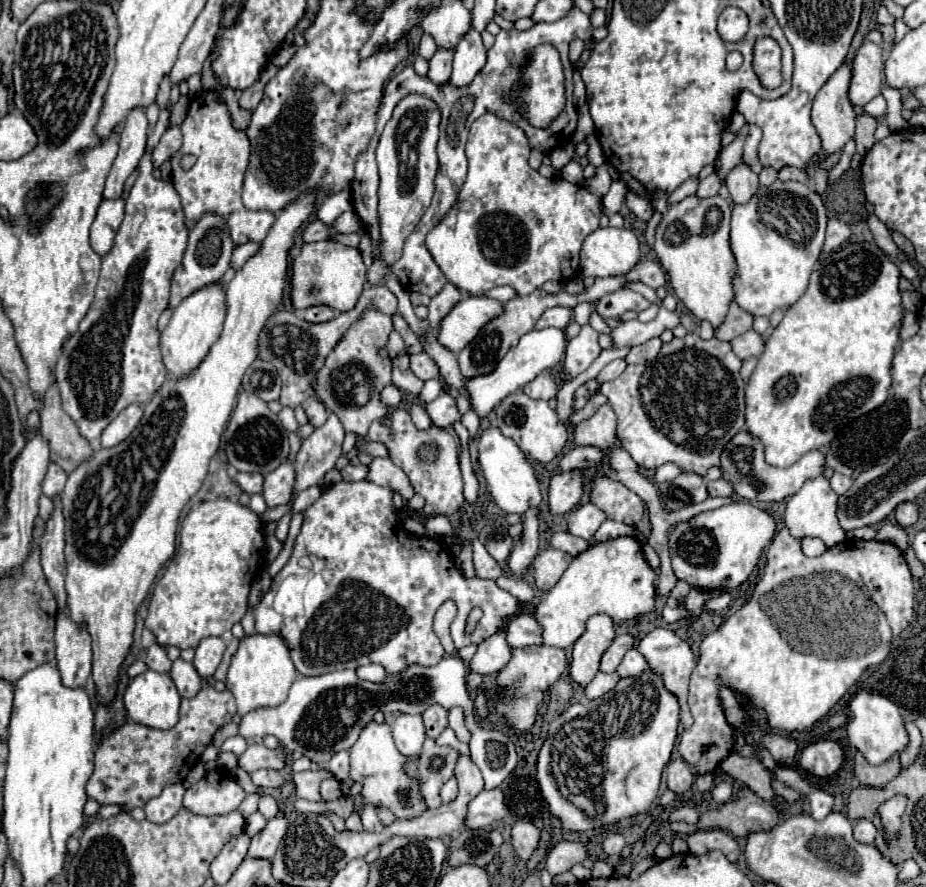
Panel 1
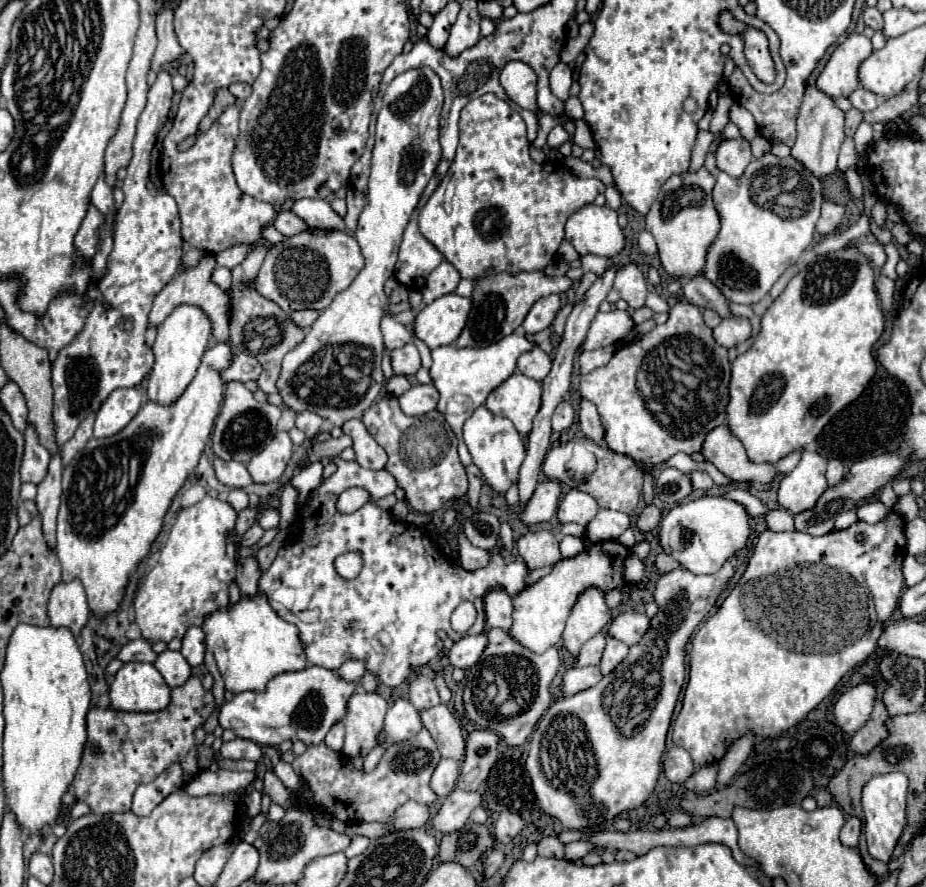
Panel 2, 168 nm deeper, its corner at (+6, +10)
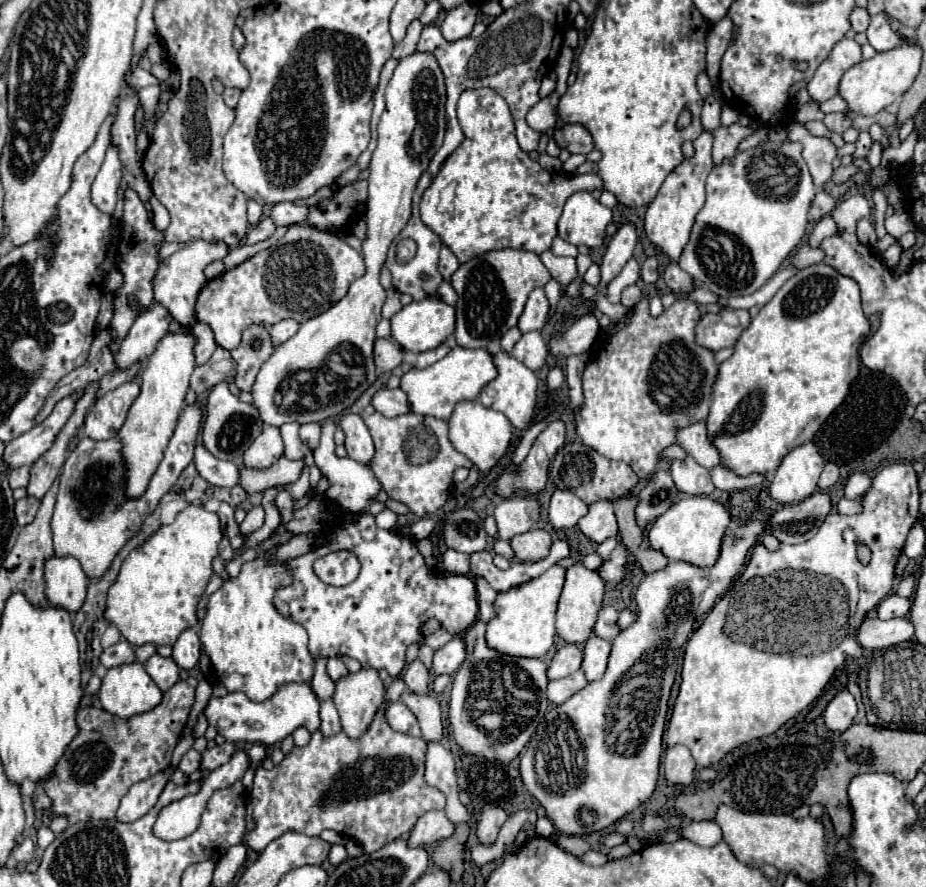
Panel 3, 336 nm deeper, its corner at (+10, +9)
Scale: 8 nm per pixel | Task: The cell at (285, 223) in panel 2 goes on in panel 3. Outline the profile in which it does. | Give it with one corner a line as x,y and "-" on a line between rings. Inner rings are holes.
265,217
265,219
261,219
255,227
249,229
245,243
259,243
259,241
265,241
265,239
269,239
273,233
275,233
275,225
273,225
273,221
269,221
269,217

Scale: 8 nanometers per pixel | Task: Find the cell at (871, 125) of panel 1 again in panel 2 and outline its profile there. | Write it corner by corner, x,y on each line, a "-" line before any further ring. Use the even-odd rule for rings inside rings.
855,108
847,110
847,112
845,112
845,134
847,134
847,136
853,136
855,130
857,130
857,126
859,126
861,122
863,122
863,114
861,114
861,112
857,112

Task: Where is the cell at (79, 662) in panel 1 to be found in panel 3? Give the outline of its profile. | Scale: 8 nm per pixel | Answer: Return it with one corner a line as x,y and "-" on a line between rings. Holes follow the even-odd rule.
53,557
45,563
45,595
51,605
77,613
85,603
87,577
73,557

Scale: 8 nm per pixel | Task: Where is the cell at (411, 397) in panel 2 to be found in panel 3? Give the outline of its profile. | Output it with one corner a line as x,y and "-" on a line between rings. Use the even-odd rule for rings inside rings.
381,389
373,397
373,407
383,413
385,417
397,417
409,413
409,399
405,397
403,389

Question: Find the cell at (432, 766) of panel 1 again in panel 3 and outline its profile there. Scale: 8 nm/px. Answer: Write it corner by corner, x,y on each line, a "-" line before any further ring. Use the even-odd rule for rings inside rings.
381,711
375,715
369,731
361,739
349,739
345,733
335,737
323,737
319,731
311,735
305,747
293,747
293,751
281,761
281,765
271,771
259,767
255,771
255,783
251,791
253,799
253,819
257,823
245,843
263,851
269,841
277,839
285,831
299,831
303,835
319,835
323,829
333,829
345,837
351,837
363,845
365,853
373,853
385,843
405,837
417,819
431,809
445,807
445,795
429,787
423,779
425,771
425,749
427,743
421,737
411,737
407,733
393,731

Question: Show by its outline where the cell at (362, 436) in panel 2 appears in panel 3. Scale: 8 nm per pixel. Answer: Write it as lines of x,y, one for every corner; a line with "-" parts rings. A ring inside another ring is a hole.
347,413
341,417
339,425
345,431
345,449
347,449
347,457
351,457
353,461
359,461
363,465
367,465
373,459
375,453
375,445
371,439
371,433
367,429
367,425
363,423
363,419
359,415

